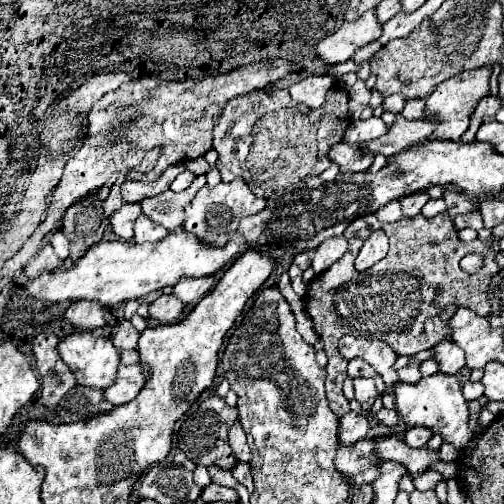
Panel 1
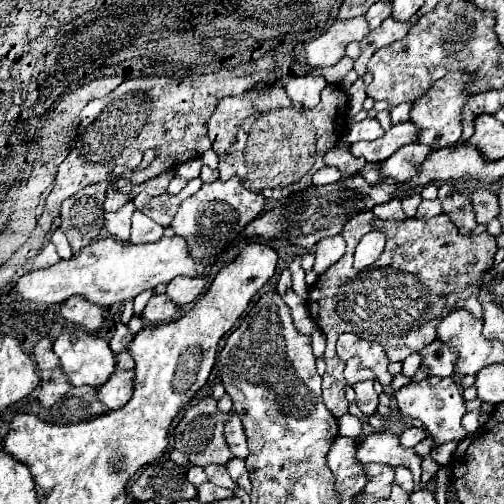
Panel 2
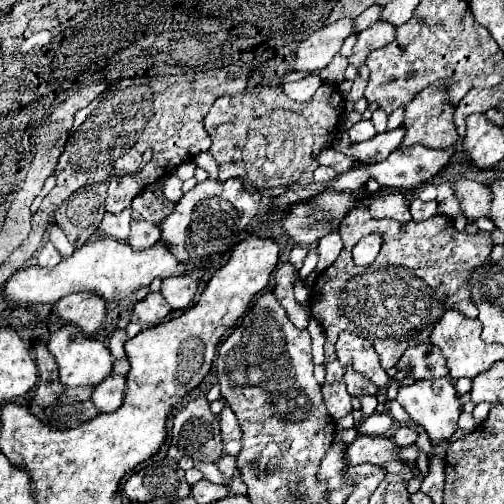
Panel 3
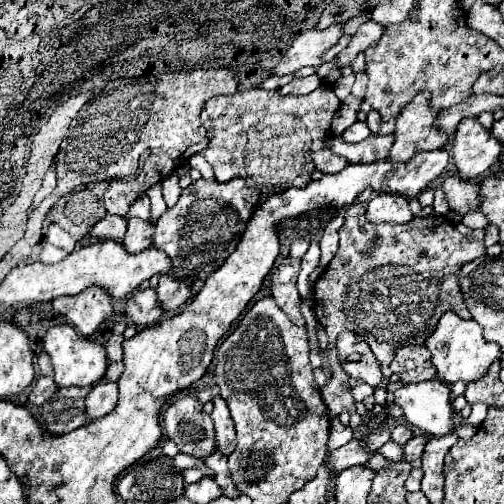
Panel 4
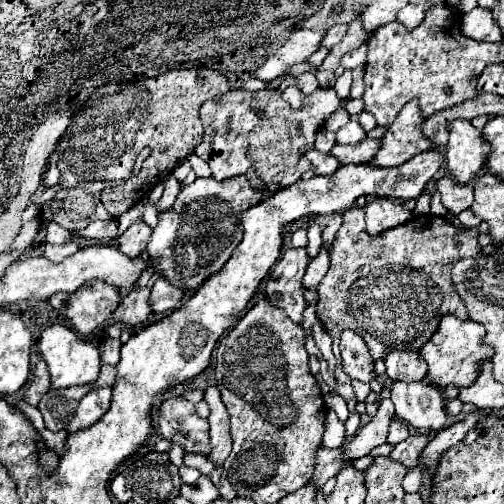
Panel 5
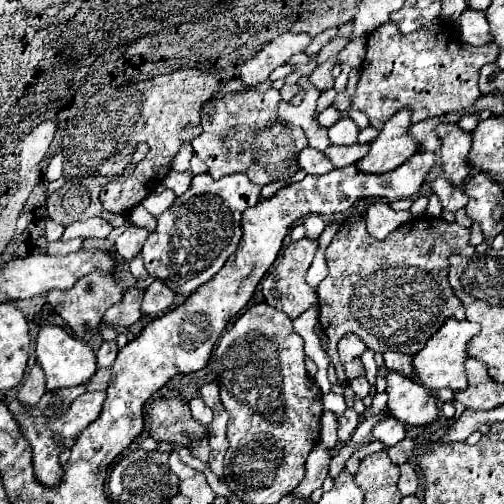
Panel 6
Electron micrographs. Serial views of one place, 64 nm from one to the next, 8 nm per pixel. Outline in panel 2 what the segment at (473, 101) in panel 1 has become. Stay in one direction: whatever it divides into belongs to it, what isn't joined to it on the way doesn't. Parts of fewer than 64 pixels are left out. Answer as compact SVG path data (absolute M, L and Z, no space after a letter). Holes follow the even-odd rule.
M450 72L444 78L440 78L422 98L418 98L410 110L410 122L418 126L418 142L428 144L430 148L448 148L456 146L460 136L462 136L462 126L460 126L460 110L464 104L464 88L468 84L470 76L462 72Z

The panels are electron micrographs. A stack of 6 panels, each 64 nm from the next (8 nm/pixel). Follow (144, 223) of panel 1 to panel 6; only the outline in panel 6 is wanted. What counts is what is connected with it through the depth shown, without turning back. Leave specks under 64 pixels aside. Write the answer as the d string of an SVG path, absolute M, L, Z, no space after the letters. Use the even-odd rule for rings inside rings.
M130 226L124 234L120 234L116 238L116 244L114 244L114 250L118 256L122 256L124 260L130 260L132 256L136 256L140 250L142 250L142 244L144 240L148 238L148 232L140 226Z

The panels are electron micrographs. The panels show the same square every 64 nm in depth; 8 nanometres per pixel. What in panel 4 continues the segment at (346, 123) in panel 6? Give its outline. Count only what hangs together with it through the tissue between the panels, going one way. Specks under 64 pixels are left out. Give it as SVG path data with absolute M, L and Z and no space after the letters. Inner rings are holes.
M354 122L350 128L346 128L344 132L342 132L342 138L346 140L346 142L362 142L364 138L368 138L372 132L368 130L368 126L366 126L366 122Z

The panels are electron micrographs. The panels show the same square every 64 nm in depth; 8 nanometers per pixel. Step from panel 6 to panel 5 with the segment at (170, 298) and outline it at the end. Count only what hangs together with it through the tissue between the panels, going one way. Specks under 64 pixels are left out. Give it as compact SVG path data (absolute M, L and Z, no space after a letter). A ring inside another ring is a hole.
M160 276L150 292L150 308L152 312L158 312L158 314L172 312L182 300L182 296L184 292L180 288L172 288L172 284L168 284L168 280Z

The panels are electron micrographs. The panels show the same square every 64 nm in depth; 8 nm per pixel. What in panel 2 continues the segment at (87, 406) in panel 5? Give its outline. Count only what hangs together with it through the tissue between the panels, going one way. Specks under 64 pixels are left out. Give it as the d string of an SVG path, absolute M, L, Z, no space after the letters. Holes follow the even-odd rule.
M116 370L108 382L104 382L98 388L98 400L108 408L108 410L118 410L122 408L130 396L132 396L132 380L134 380L134 370Z

